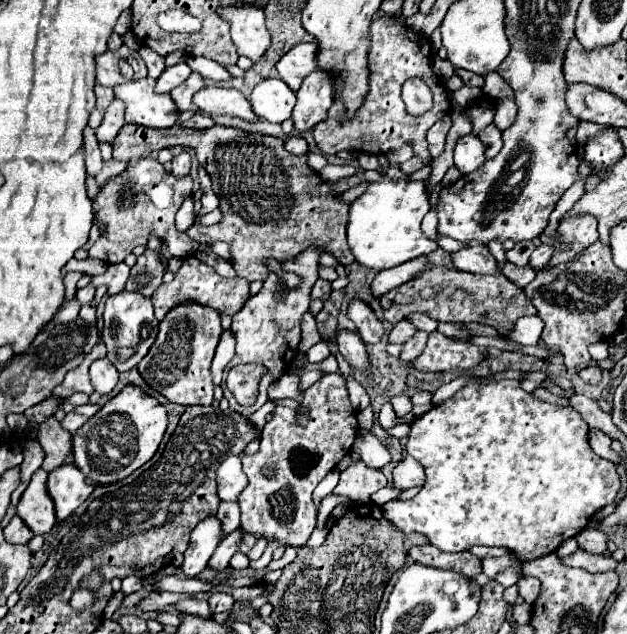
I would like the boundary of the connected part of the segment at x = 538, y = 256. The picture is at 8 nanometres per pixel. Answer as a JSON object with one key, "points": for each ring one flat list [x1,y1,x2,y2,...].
{"points":[[541,244,541,246,537,246,537,248,533,250,529,264,531,264,531,268,535,268,535,270,539,270,539,268,545,268,545,266,549,264,551,256,553,256,553,246]]}

